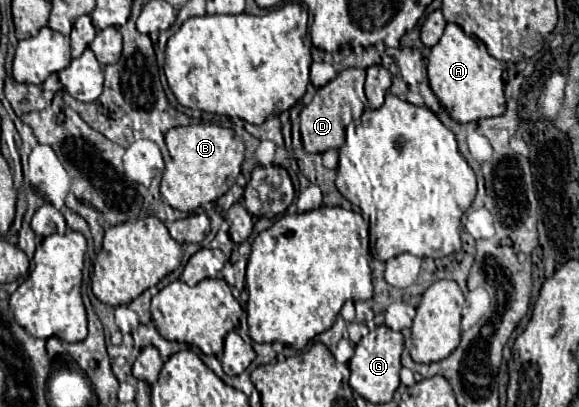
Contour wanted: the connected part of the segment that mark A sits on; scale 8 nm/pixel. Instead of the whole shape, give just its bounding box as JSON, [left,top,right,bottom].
[428,24,506,122]

